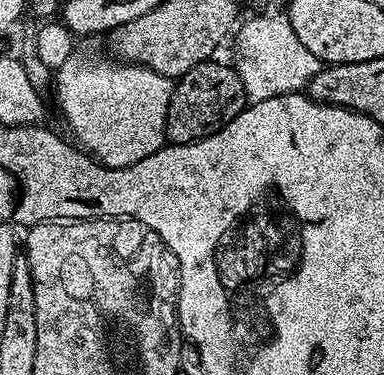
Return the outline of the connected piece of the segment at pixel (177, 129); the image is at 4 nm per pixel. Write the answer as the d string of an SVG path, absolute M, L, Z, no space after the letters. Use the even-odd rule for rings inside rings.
M211 58L192 66L188 74L177 77L170 93L166 115L166 139L171 144L191 144L219 132L232 118L248 107L244 82L237 67L217 64Z

